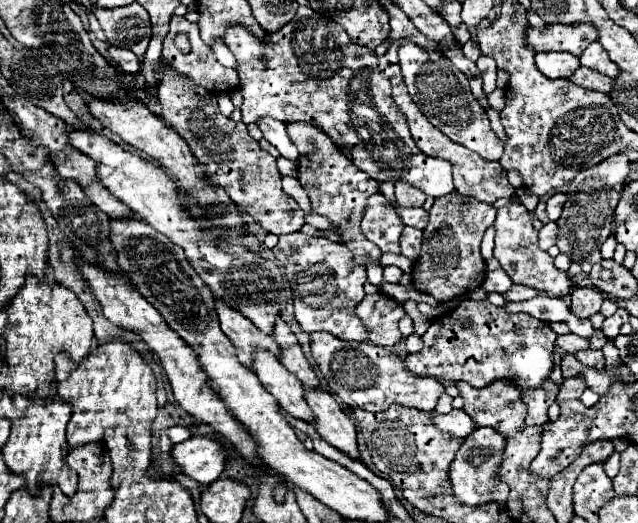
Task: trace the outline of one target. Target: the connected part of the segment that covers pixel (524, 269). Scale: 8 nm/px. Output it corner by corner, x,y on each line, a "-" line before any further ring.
509,202
507,206
499,208
497,218
493,222
493,228
495,228
495,252
493,252
493,256
499,260
501,268
509,274
513,284
525,284
525,286
531,286
539,292
547,292
551,296
557,296
557,298
571,294
571,290
577,286
595,288
593,282
589,282
589,278
583,278
583,282
571,282
565,272
561,272
553,266
553,258
537,246
537,230
531,226
529,212
523,204

